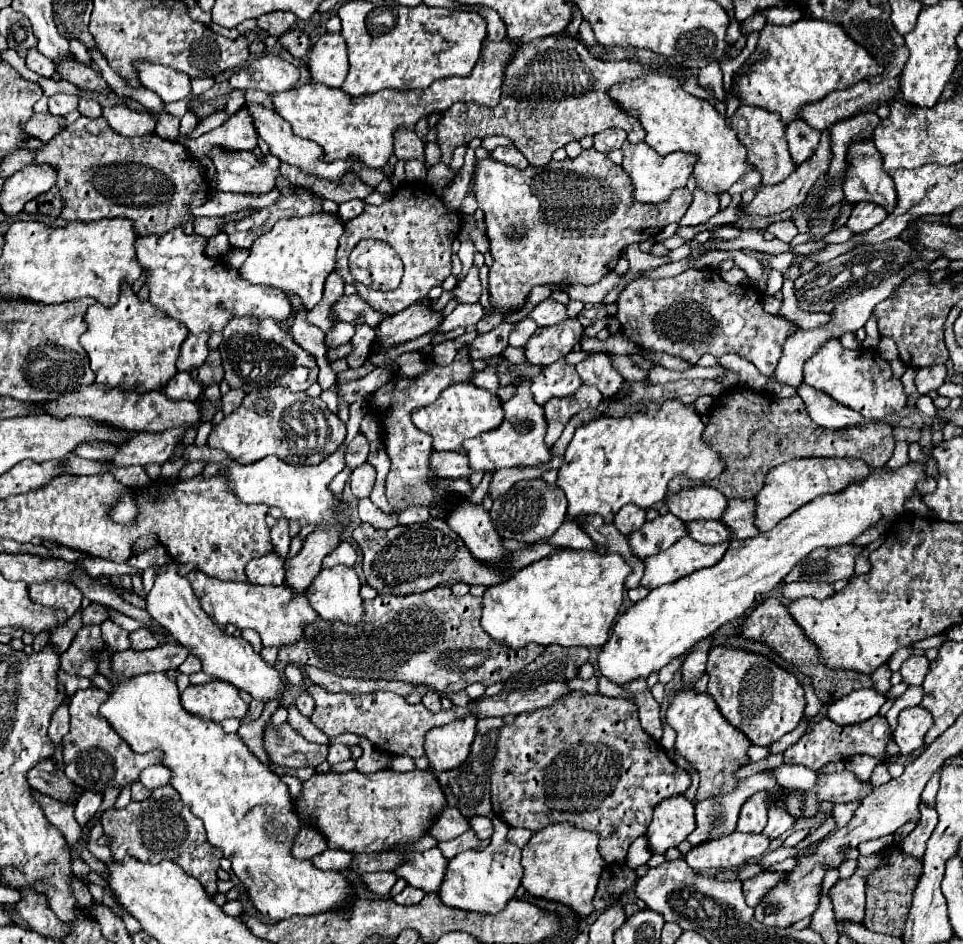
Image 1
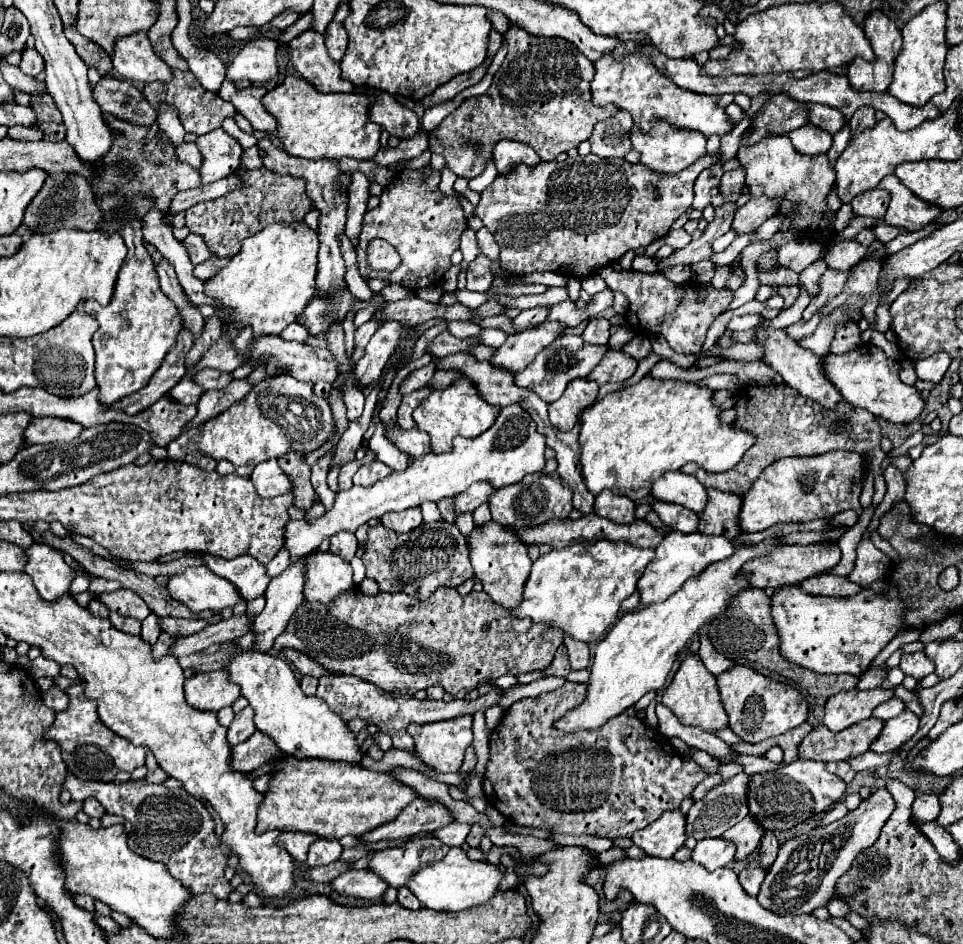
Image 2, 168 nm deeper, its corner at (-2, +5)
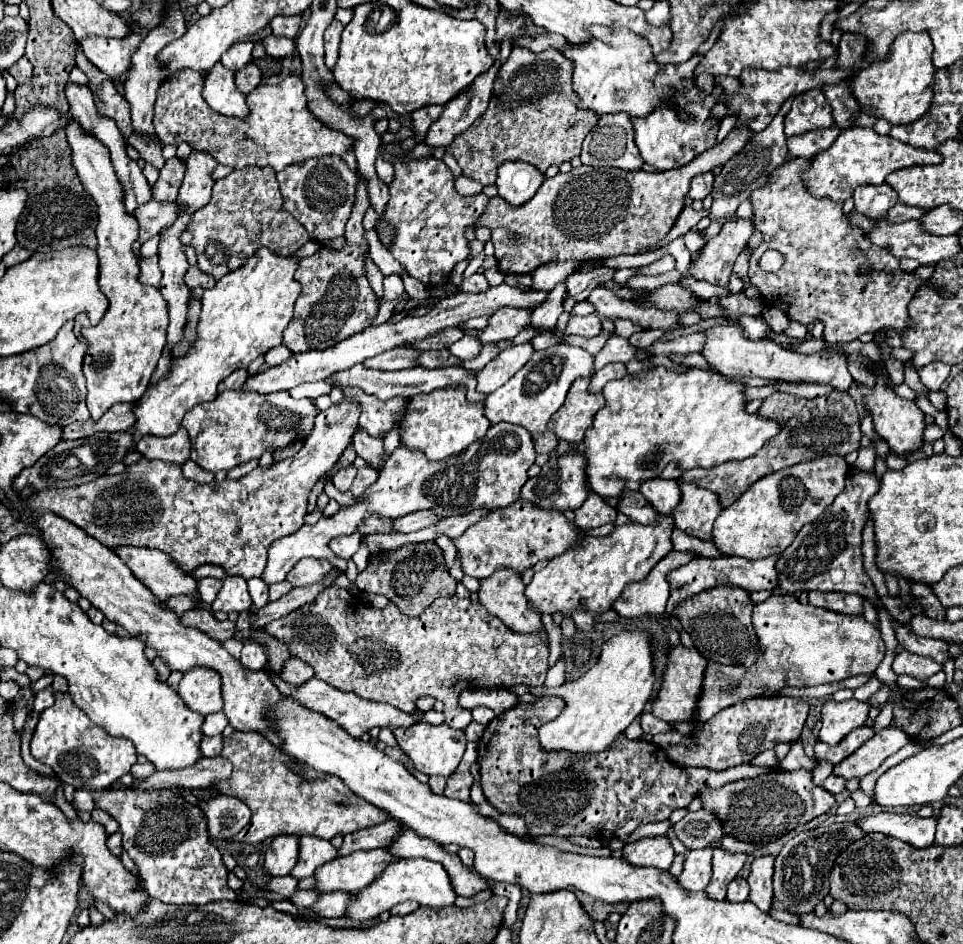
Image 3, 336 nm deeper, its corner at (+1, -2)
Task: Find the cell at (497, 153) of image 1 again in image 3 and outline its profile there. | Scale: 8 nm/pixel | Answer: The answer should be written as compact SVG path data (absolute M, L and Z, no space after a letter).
M507 161L499 167L497 189L499 197L505 199L511 207L527 203L543 183L543 175L537 167L519 161Z

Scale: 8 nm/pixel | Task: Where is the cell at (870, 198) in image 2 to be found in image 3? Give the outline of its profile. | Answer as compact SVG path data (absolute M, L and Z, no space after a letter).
M887 183L863 185L863 187L857 187L857 191L853 193L853 199L855 199L857 213L877 219L877 217L887 215L887 209L897 203L897 193Z

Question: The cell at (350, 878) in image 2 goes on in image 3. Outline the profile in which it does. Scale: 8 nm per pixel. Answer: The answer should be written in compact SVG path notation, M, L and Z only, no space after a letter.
M343 891L325 893L325 895L319 895L319 899L311 905L311 911L317 917L341 917L345 913L349 899L351 899L351 895L343 893Z

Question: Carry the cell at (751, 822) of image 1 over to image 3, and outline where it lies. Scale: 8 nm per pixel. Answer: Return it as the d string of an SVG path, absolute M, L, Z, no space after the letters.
M721 849L713 851L713 875L711 875L711 883L705 889L709 899L717 899L717 901L725 899L729 881L737 877L745 861L747 861L747 855L743 853L725 853Z

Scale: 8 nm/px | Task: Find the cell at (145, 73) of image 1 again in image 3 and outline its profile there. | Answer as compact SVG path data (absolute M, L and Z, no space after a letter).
M147 33L129 35L125 39L109 39L109 37L85 37L79 41L79 47L83 55L103 73L109 77L117 77L129 71L129 61L133 51L139 47L141 39L145 39Z

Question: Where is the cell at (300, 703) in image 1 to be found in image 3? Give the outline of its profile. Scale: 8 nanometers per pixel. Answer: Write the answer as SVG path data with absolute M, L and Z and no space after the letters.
M291 655L289 663L285 663L285 667L281 671L281 677L291 685L301 685L301 683L305 683L305 681L309 681L313 677L313 667L309 667L299 657Z

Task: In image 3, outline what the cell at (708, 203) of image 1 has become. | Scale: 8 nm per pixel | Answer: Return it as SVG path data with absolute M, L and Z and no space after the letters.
M713 173L695 175L693 181L691 181L691 185L689 185L689 197L691 197L691 199L705 199L705 197L711 193L713 179L715 179Z

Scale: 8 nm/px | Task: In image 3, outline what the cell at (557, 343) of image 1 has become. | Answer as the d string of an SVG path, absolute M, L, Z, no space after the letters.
M531 343L513 345L513 347L505 349L505 351L501 351L477 375L477 391L489 395L493 389L507 383L527 363L527 359L531 355L533 355Z

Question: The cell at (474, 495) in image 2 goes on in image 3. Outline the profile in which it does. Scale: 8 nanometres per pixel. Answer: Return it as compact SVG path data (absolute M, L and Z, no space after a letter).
M415 511L413 515L403 515L401 519L395 519L393 531L411 533L411 531L419 531L419 529L423 529L435 521L439 521L439 517L433 511Z

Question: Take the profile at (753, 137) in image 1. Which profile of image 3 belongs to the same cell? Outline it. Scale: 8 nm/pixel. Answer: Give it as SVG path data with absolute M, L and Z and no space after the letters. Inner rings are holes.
M807 159L787 161L769 177L769 183L765 187L753 191L753 195L751 195L751 203L753 203L753 211L755 211L753 225L757 225L757 229L763 233L761 245L755 247L753 255L751 255L751 267L749 267L751 283L759 289L761 299L767 305L779 307L789 319L803 323L803 325L821 321L825 325L827 343L849 343L849 341L857 339L861 333L877 333L881 329L893 329L899 335L903 335L911 323L907 303L915 297L919 287L929 281L917 277L915 273L903 271L901 261L897 261L893 257L887 263L887 257L883 255L883 251L879 247L877 247L877 267L873 269L873 273L865 275L865 277L859 275L857 273L859 265L869 261L871 251L875 251L875 245L869 243L869 235L861 227L855 227L847 219L847 215L843 213L843 207L841 207L843 203L833 203L831 199L815 199L807 191L807 187L801 181L801 175L799 175L803 169L807 169ZM763 247L777 249L783 255L785 263L783 263L781 271L777 271L777 273L761 271L759 257L763 255Z

